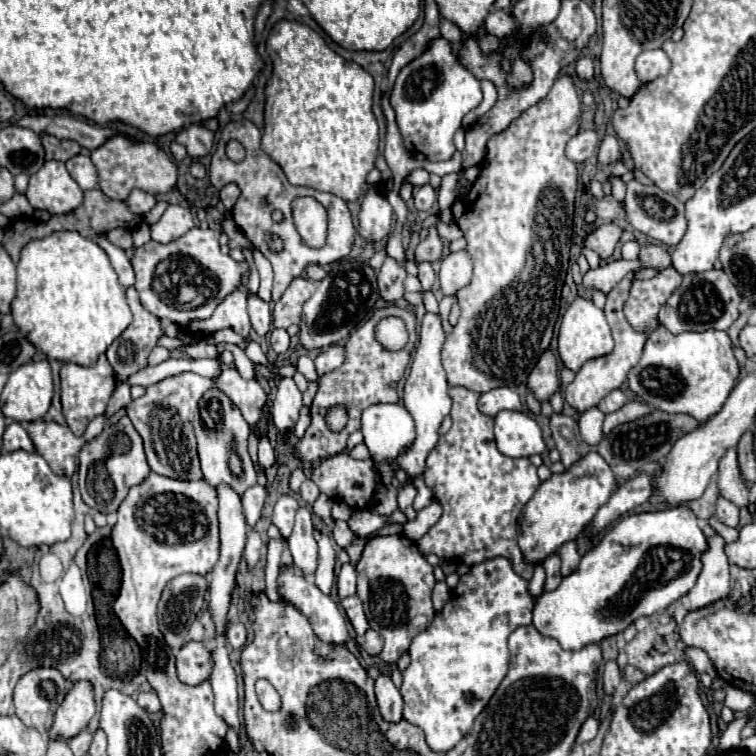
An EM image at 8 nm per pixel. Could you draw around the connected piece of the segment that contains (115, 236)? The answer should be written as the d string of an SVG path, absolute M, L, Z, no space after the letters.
M113 229L113 231L109 231L105 237L107 237L107 241L113 243L115 247L121 247L121 249L131 249L131 247L133 247L131 233L125 231L125 229Z

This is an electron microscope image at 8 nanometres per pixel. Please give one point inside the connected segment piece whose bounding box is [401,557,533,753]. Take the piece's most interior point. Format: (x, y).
(456, 665)

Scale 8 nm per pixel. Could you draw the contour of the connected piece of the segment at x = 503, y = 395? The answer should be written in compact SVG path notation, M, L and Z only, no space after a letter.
M497 387L497 389L491 389L487 393L481 393L477 407L481 413L495 417L497 411L501 411L501 409L519 411L521 401L519 401L519 395L511 387Z

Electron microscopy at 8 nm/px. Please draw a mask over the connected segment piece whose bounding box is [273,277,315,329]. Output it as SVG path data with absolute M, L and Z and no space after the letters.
M293 277L283 297L273 307L273 325L287 329L293 323L301 321L303 303L313 295L315 283L307 277Z

